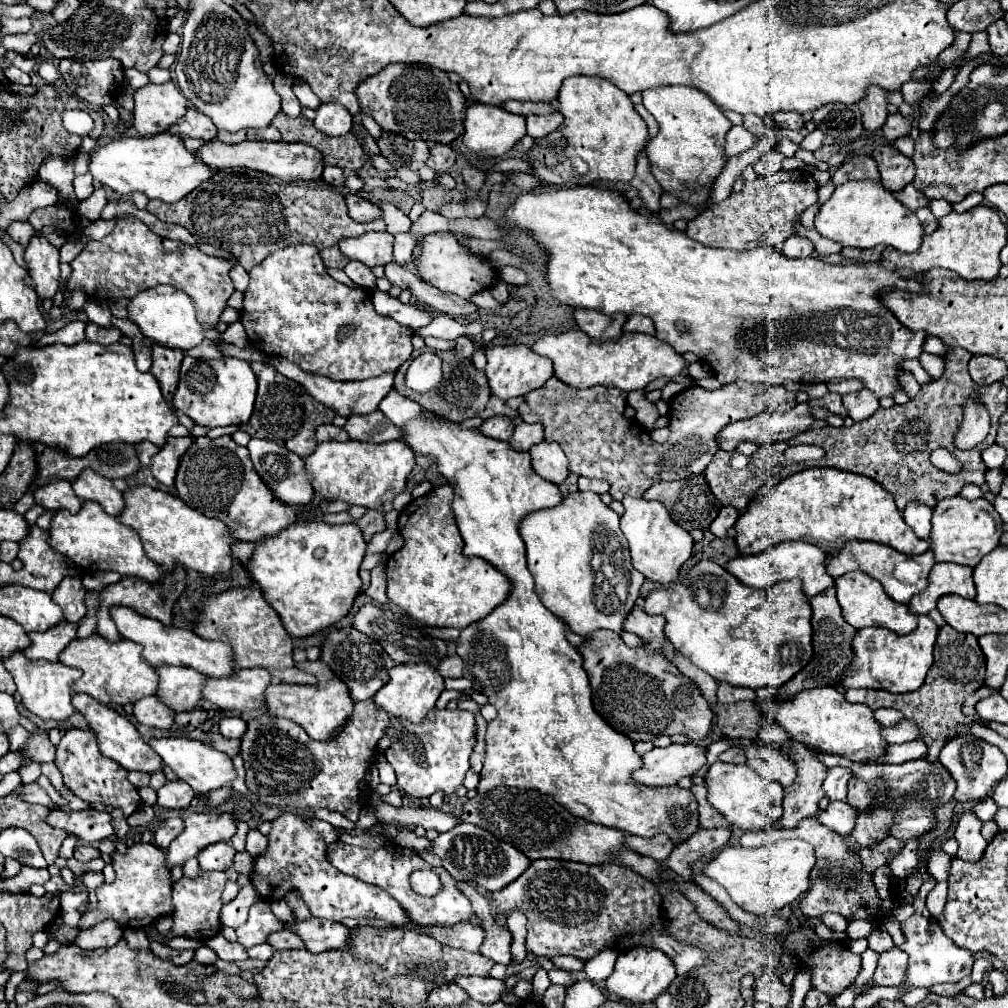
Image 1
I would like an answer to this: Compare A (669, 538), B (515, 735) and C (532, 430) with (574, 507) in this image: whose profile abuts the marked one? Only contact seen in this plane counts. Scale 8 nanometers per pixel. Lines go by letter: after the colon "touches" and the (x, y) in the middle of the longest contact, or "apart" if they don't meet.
A: touches (628, 550)
B: touches (528, 566)
C: apart

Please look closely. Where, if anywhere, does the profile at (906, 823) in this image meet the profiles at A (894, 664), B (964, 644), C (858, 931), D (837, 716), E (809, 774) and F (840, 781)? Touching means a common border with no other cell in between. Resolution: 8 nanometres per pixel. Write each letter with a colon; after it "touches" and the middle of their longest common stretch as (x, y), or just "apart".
A: apart
B: touches (931, 759)
C: apart
D: touches (841, 756)
E: touches (821, 761)
F: touches (849, 778)

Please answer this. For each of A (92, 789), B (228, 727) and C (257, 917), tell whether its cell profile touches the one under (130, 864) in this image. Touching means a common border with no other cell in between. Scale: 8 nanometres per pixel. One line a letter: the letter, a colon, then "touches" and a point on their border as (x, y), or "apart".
A: apart
B: apart
C: apart

